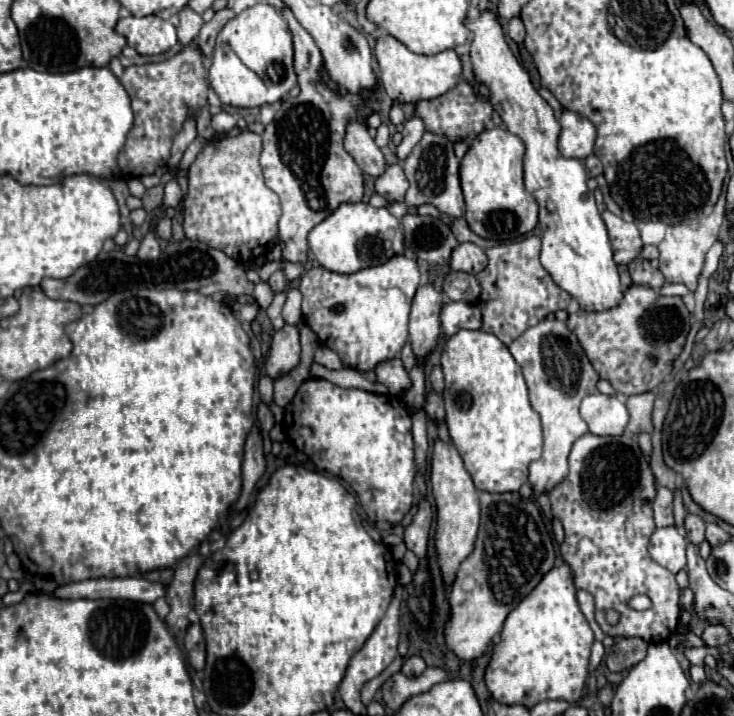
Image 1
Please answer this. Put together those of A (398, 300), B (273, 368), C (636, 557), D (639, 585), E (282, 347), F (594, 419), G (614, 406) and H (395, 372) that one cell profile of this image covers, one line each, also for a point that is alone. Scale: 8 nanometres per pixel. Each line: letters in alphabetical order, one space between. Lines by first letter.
A
B E
C D
F G
H

